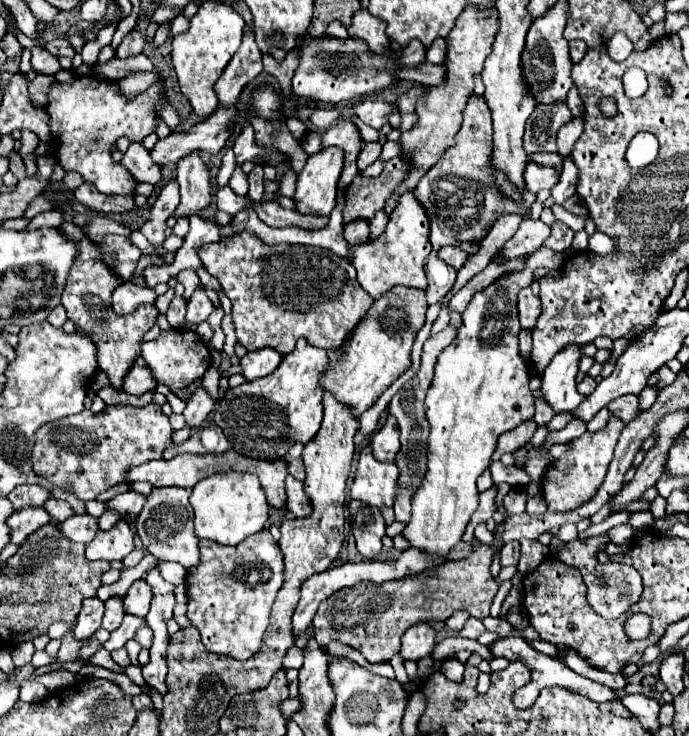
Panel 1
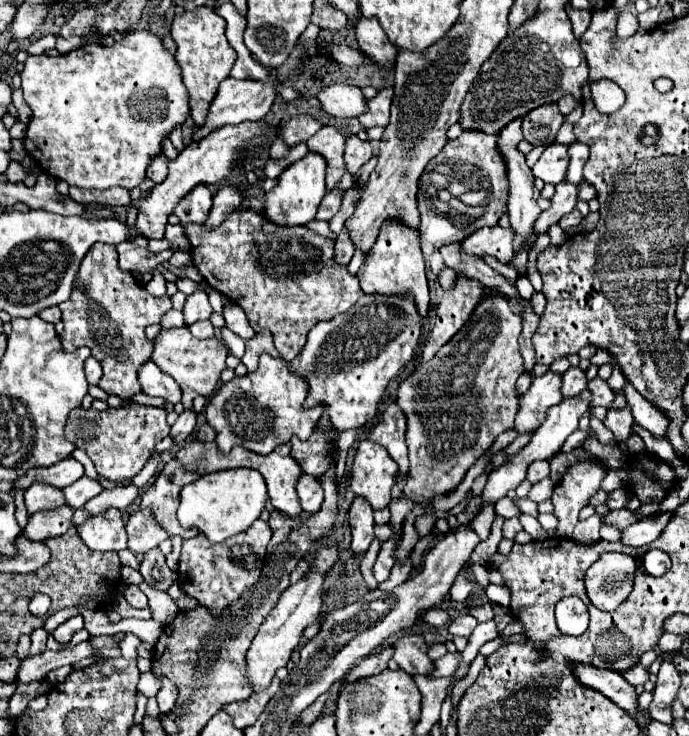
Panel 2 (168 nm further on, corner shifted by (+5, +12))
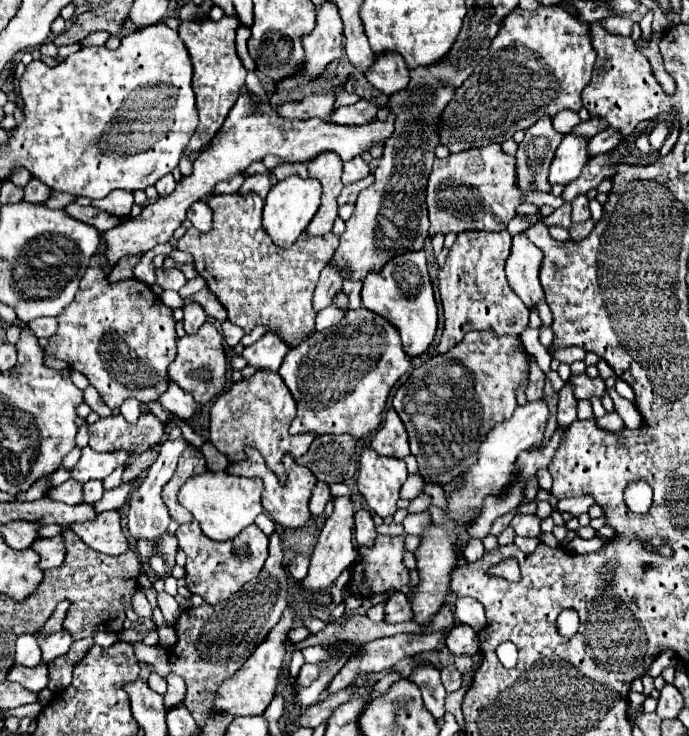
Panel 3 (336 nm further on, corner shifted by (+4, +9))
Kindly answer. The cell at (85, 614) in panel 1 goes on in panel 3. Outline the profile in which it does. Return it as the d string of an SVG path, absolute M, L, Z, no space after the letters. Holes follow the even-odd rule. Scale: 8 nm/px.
M58 631L48 637L40 637L40 633L34 633L40 649L42 649L42 663L52 663L56 657L68 653L72 645L72 637L68 631Z

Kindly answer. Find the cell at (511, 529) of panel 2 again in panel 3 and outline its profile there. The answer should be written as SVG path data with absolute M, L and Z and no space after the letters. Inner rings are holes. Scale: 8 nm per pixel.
M518 513L510 523L520 537L538 537L540 535L540 517Z

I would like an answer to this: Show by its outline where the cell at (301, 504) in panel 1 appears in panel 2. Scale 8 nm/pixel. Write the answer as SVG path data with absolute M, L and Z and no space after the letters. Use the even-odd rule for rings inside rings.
M303 474L301 480L297 480L297 494L299 494L299 500L301 500L301 508L309 514L317 512L321 508L321 502L323 502L323 488L321 484L317 482L315 476L309 476L309 474Z

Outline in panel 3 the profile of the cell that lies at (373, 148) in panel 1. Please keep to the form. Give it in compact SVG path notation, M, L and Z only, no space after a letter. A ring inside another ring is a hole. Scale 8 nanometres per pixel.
M356 157L356 159L352 159L352 161L346 161L346 163L344 163L342 183L344 183L344 185L356 183L356 181L364 179L368 173L370 173L370 169L368 169L368 165L364 163L364 159L362 159L362 157Z

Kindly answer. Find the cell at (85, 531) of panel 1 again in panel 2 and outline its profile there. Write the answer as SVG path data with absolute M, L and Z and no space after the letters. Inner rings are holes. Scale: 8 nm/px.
M63 504L61 508L47 510L47 512L37 512L29 516L29 524L25 528L25 536L31 540L47 540L53 536L63 536L73 524L73 508Z

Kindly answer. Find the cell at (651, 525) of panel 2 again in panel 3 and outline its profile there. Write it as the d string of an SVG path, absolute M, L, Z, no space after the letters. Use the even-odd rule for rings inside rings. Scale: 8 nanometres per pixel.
M574 537L570 541L568 549L572 553L592 553L592 551L598 551L604 543L608 543L608 539L596 539L596 537L592 537L592 539L580 539L580 537Z

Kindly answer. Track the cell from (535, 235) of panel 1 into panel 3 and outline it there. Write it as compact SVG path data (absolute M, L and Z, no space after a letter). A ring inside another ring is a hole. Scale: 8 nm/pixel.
M464 231L452 245L438 271L438 289L444 305L444 333L438 353L458 345L468 331L494 331L496 335L520 335L528 327L528 309L510 289L504 265L510 255L512 235L508 231Z

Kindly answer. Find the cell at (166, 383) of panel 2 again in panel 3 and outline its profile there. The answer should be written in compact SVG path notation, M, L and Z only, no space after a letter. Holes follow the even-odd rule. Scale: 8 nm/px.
M170 381L168 391L158 399L168 411L172 411L176 417L180 417L182 421L192 421L200 415L202 405L194 401L194 397L190 393L186 393L184 389L180 389L174 381Z

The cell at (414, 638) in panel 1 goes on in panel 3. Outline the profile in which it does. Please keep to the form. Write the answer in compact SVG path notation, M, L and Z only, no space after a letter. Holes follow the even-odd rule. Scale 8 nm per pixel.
M418 665L412 675L410 681L418 685L418 689L422 691L422 699L426 709L436 717L442 719L444 717L444 697L446 697L446 689L440 681L440 671L432 665Z

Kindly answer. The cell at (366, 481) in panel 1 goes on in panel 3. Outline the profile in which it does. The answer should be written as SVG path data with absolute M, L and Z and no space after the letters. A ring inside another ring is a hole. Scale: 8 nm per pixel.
M370 447L362 451L358 469L358 489L376 515L388 517L396 513L400 487L406 477L408 471L402 459L382 457Z

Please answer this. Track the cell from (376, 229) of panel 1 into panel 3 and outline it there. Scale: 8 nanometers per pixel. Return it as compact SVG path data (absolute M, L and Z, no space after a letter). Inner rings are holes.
M350 279L344 281L342 291L348 297L348 307L346 309L358 309L358 307L362 307L362 303L360 303L360 289L362 289L360 281L350 281Z

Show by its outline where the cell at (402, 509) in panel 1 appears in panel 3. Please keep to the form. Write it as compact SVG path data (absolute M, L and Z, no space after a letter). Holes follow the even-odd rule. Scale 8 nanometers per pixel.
M388 409L384 425L374 433L372 449L378 455L398 457L398 459L404 459L406 455L410 455L408 435L406 435L404 423L400 423L400 417L394 409Z

